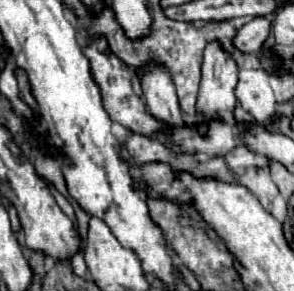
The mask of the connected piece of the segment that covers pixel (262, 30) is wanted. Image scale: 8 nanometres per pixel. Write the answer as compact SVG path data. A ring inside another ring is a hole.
M253 17L237 31L233 45L245 53L257 53L261 51L265 39L269 37L269 27L271 27L271 21L267 17Z

